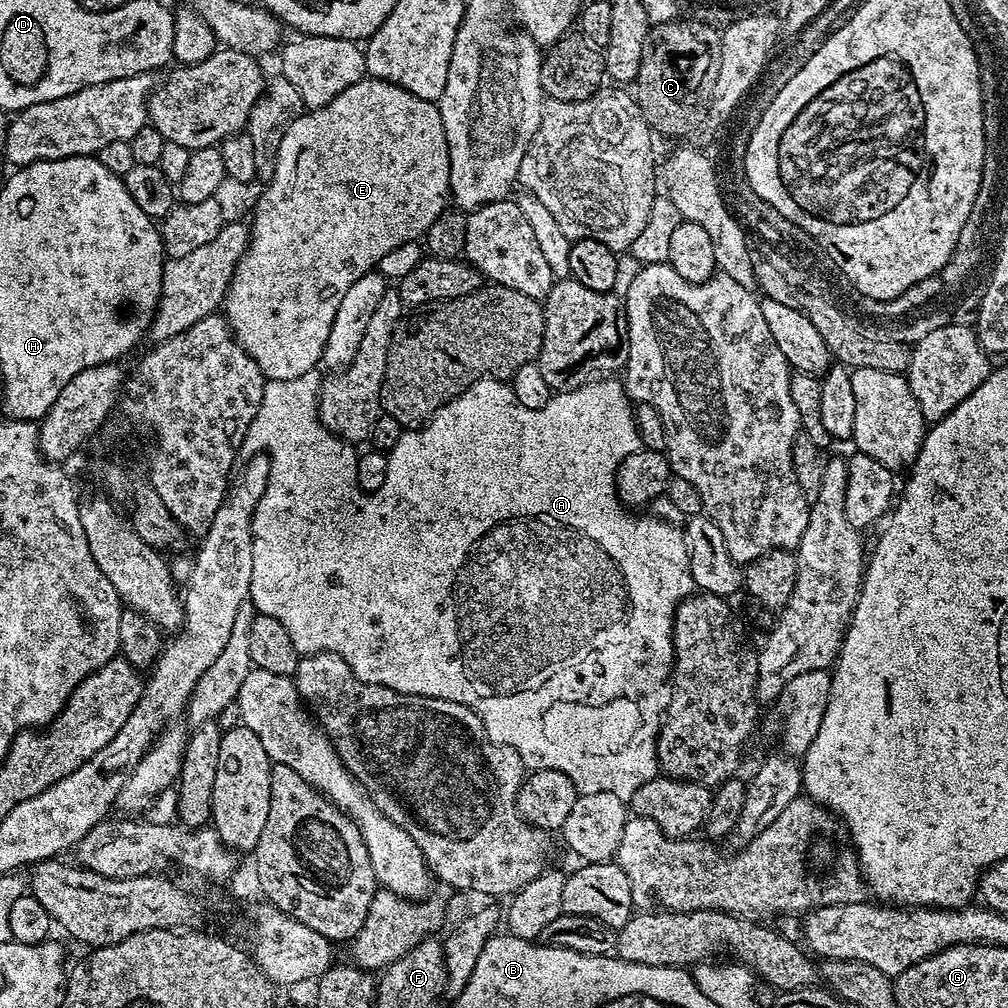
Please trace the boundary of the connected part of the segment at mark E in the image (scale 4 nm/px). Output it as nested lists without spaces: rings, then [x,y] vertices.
[[[371,78],[359,80],[354,86],[342,90],[342,94],[338,94],[338,98],[334,98],[326,106],[305,111],[293,124],[288,125],[276,151],[272,178],[263,185],[256,207],[250,216],[248,249],[236,264],[222,303],[222,315],[236,343],[242,350],[246,350],[246,354],[250,354],[250,358],[254,360],[265,378],[272,382],[298,378],[313,371],[317,367],[316,363],[319,365],[323,361],[326,338],[330,338],[330,326],[334,324],[334,314],[338,314],[338,306],[346,290],[350,290],[350,286],[354,286],[358,278],[373,271],[390,250],[397,249],[403,243],[419,241],[424,233],[430,230],[434,218],[438,218],[438,214],[446,210],[450,200],[449,186],[450,156],[439,107],[433,101],[414,98],[414,94],[402,90],[397,84],[391,84],[389,80]]]

